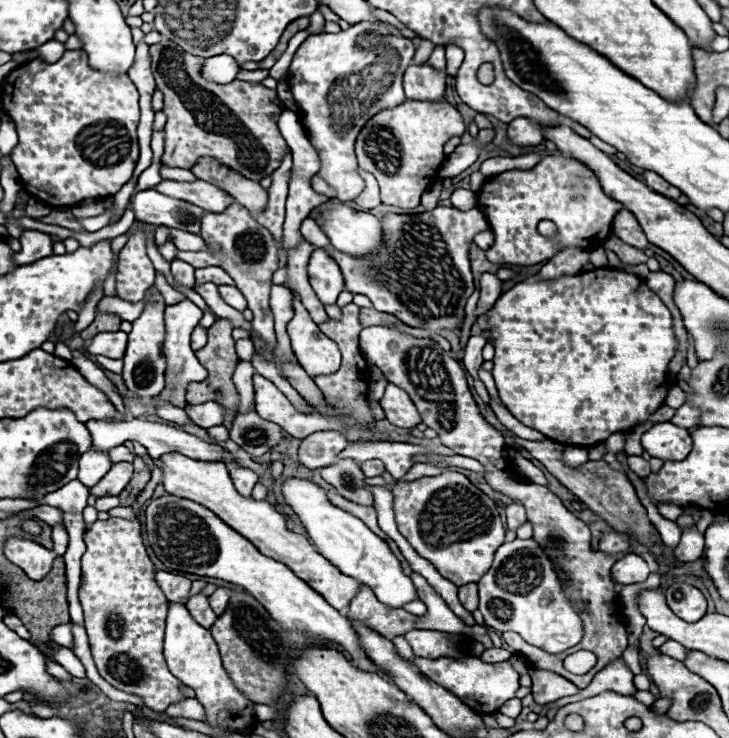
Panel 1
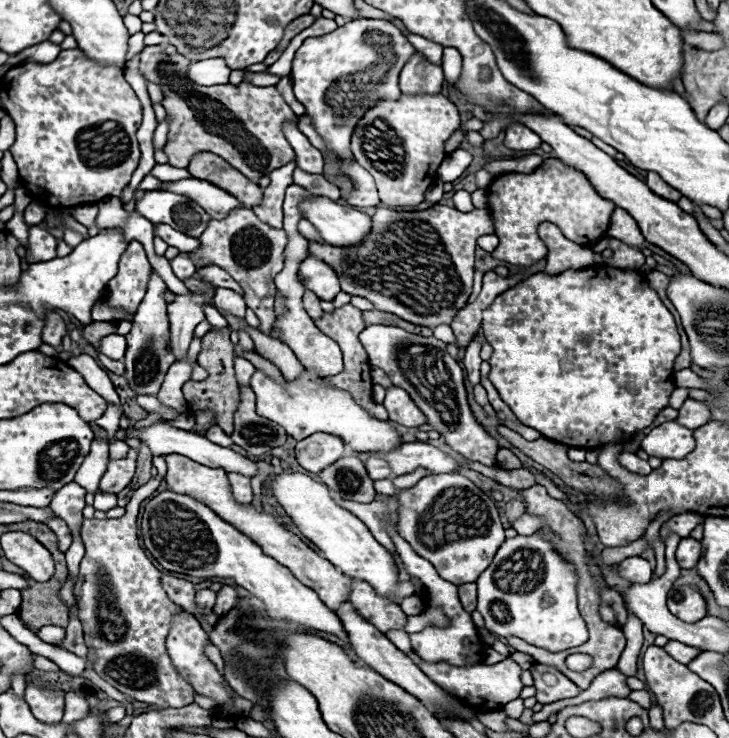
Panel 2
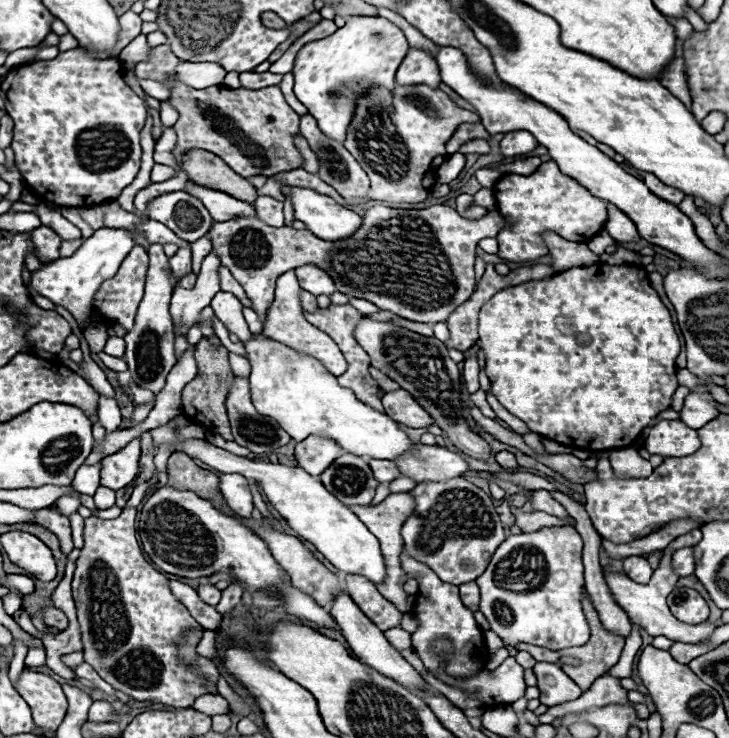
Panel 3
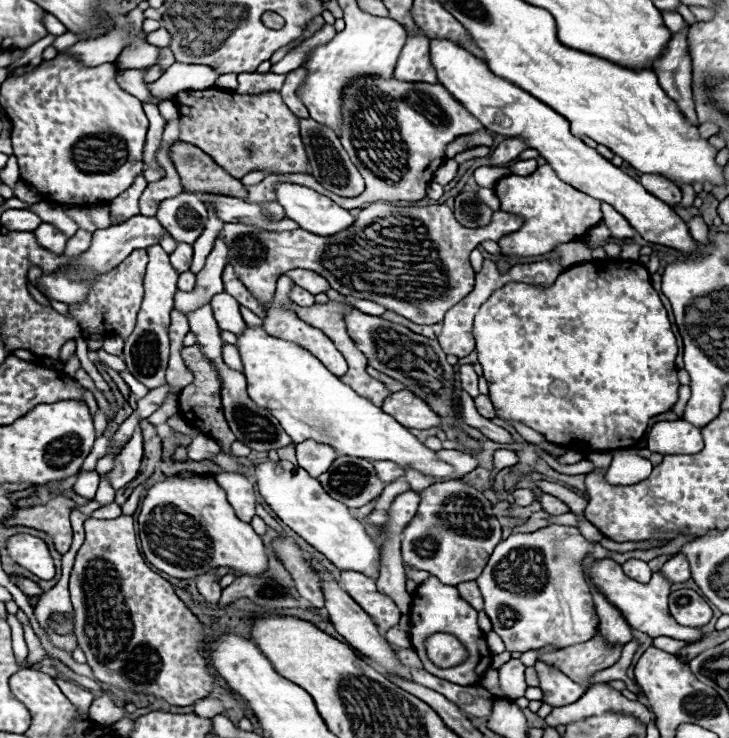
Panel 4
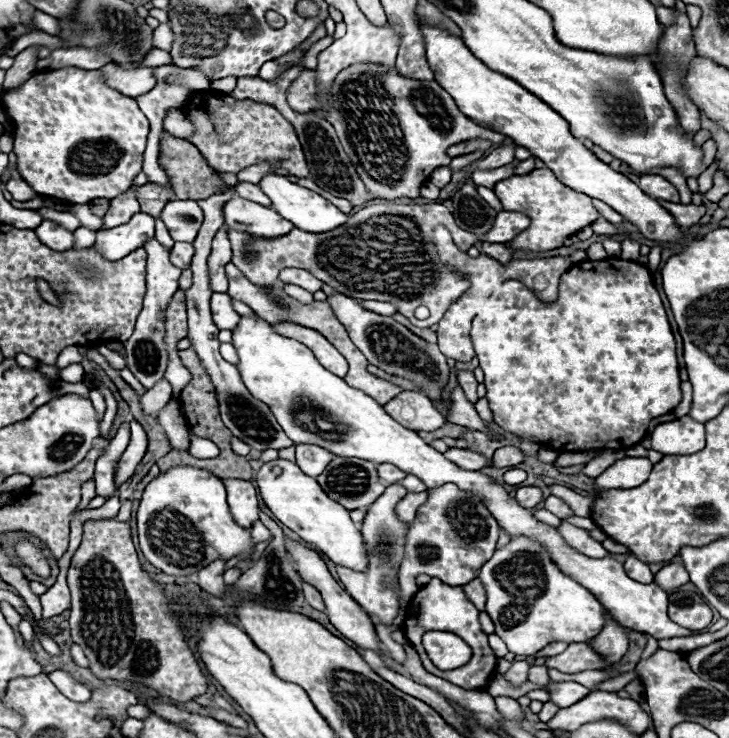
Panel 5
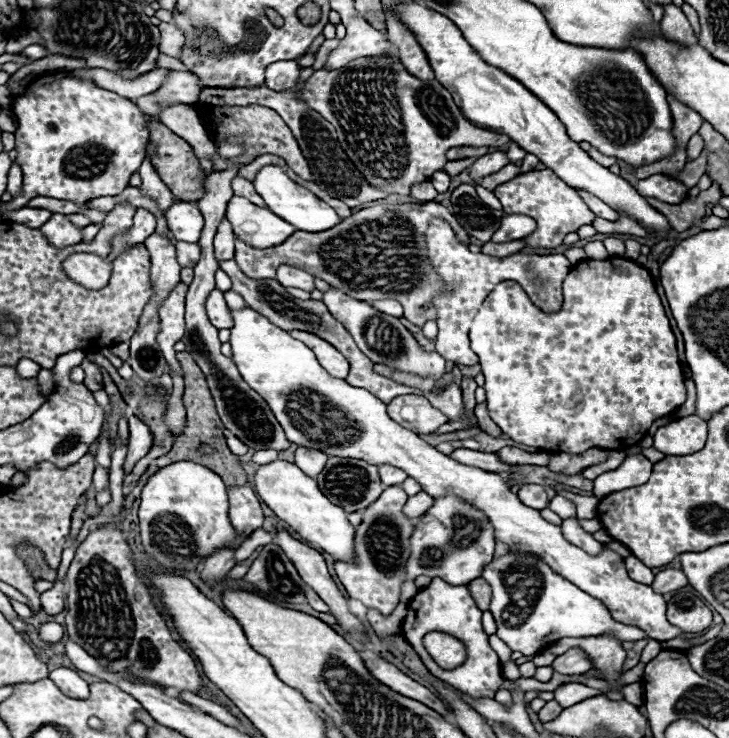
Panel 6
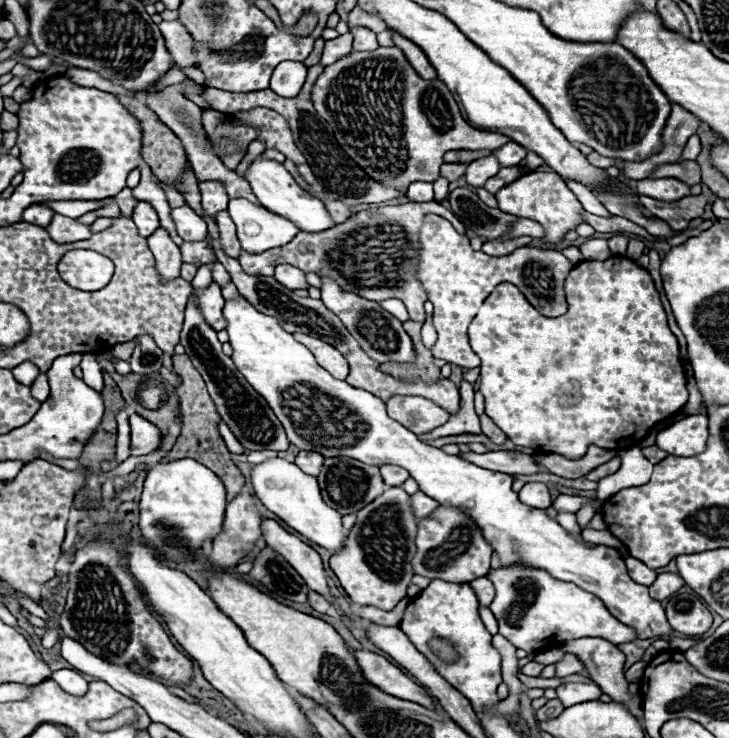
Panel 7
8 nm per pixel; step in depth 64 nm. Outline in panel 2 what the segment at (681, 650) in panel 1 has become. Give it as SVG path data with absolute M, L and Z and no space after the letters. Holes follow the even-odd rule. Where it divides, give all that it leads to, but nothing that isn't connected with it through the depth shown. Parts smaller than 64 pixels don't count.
M670 640L670 642L664 646L664 650L666 650L674 660L678 660L678 662L682 662L682 664L688 664L690 660L694 660L694 658L702 652L702 650L698 650L698 648L686 646L686 644L676 642L676 640Z

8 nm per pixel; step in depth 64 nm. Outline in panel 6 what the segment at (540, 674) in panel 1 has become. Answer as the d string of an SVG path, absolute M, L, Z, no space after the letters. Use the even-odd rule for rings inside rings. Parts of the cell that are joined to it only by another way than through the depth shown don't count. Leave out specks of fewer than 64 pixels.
M560 684L554 690L554 698L560 702L562 708L568 708L568 706L572 706L576 702L582 702L586 698L592 698L596 694L602 694L602 692L596 690L596 688L584 686L584 684Z

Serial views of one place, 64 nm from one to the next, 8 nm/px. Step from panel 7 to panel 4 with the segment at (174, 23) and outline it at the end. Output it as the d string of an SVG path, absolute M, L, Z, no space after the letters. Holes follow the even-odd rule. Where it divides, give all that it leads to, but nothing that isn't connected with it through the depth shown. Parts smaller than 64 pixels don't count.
M162 26L162 28L154 30L154 32L150 32L148 34L148 44L158 46L158 48L168 48L170 46L170 34L168 34L168 30Z

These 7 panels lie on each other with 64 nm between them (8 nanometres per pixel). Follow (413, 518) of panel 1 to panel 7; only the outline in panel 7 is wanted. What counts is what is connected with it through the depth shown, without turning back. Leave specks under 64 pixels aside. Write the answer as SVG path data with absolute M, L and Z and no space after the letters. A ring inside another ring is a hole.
M440 506L432 516L420 520L416 546L418 550L414 554L412 568L416 574L430 580L440 578L446 582L472 582L490 572L492 548L484 542L476 524L470 522L470 518L460 510Z

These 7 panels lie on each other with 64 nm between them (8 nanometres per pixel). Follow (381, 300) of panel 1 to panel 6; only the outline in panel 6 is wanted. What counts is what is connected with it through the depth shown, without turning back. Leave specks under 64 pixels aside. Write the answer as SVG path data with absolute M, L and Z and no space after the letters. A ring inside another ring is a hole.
M424 202L424 204L378 204L372 208L364 208L354 212L350 218L334 226L332 230L324 230L322 234L306 234L296 230L288 242L274 246L274 248L264 248L264 250L252 250L250 246L244 246L244 242L236 242L236 262L242 268L244 274L250 278L262 280L262 278L274 278L274 272L278 266L288 264L288 266L302 266L302 270L310 272L316 278L326 280L330 286L336 286L344 290L344 294L352 294L354 298L360 298L364 302L374 302L374 300L384 300L384 298L394 298L404 306L404 316L414 322L416 326L424 326L428 320L436 320L436 310L430 306L428 310L422 310L424 304L432 304L432 298L440 292L442 282L436 278L432 268L428 266L426 258L426 242L424 242L424 230L428 228L430 218L444 218L456 232L460 240L468 244L468 234L464 228L456 222L456 218L448 212L438 202ZM506 214L502 218L500 230L492 236L494 242L512 242L512 240L520 240L530 236L536 230L536 222L528 216L520 216L520 214Z

